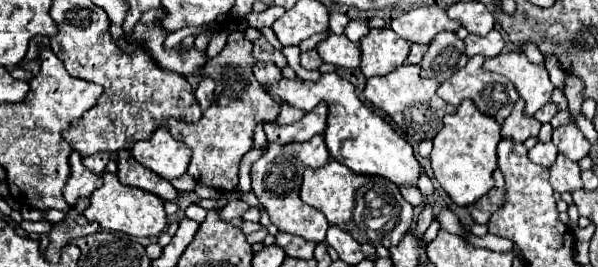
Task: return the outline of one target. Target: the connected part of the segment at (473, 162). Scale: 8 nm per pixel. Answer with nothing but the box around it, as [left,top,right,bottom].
[430,100,500,206]

